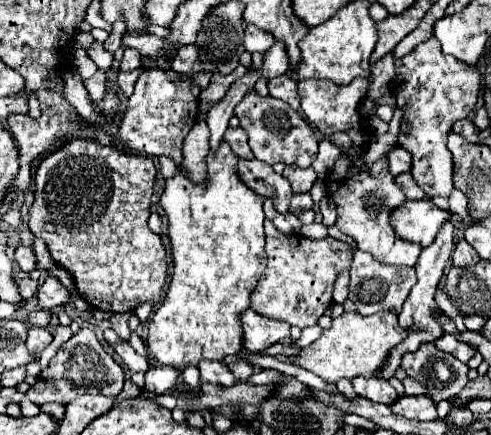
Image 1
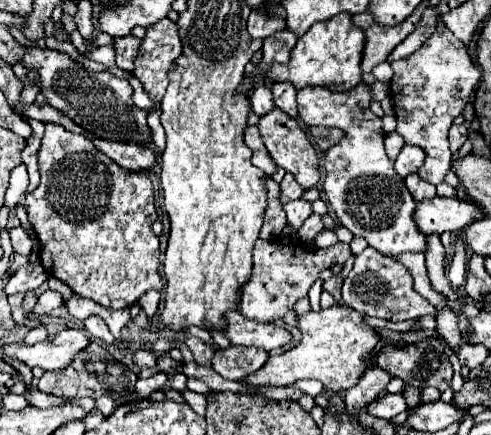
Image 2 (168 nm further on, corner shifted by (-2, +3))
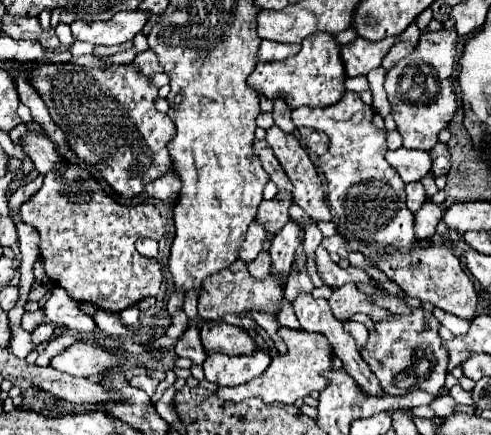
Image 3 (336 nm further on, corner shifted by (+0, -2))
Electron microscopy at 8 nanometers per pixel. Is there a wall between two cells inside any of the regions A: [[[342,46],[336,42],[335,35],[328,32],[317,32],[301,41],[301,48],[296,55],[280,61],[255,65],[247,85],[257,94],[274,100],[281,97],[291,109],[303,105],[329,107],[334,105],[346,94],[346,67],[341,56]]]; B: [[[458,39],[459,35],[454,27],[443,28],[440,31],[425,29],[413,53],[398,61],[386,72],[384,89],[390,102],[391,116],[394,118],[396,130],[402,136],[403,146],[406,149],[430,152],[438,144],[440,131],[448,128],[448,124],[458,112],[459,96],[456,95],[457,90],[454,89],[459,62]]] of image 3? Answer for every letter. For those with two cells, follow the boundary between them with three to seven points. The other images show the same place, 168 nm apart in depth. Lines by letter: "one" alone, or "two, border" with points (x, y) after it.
A: one
B: one

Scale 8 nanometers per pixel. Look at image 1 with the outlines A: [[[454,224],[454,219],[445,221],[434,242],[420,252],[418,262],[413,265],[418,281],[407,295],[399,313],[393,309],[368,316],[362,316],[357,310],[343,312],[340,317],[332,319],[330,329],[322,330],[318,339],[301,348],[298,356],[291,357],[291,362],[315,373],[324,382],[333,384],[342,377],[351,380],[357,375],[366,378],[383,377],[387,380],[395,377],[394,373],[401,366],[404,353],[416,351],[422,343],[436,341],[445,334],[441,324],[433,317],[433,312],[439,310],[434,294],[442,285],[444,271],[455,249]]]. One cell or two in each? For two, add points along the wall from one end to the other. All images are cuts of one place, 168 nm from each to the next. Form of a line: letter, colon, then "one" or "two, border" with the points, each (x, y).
A: two, border (398, 313), (397, 321), (408, 330), (408, 333), (389, 353), (377, 376)

